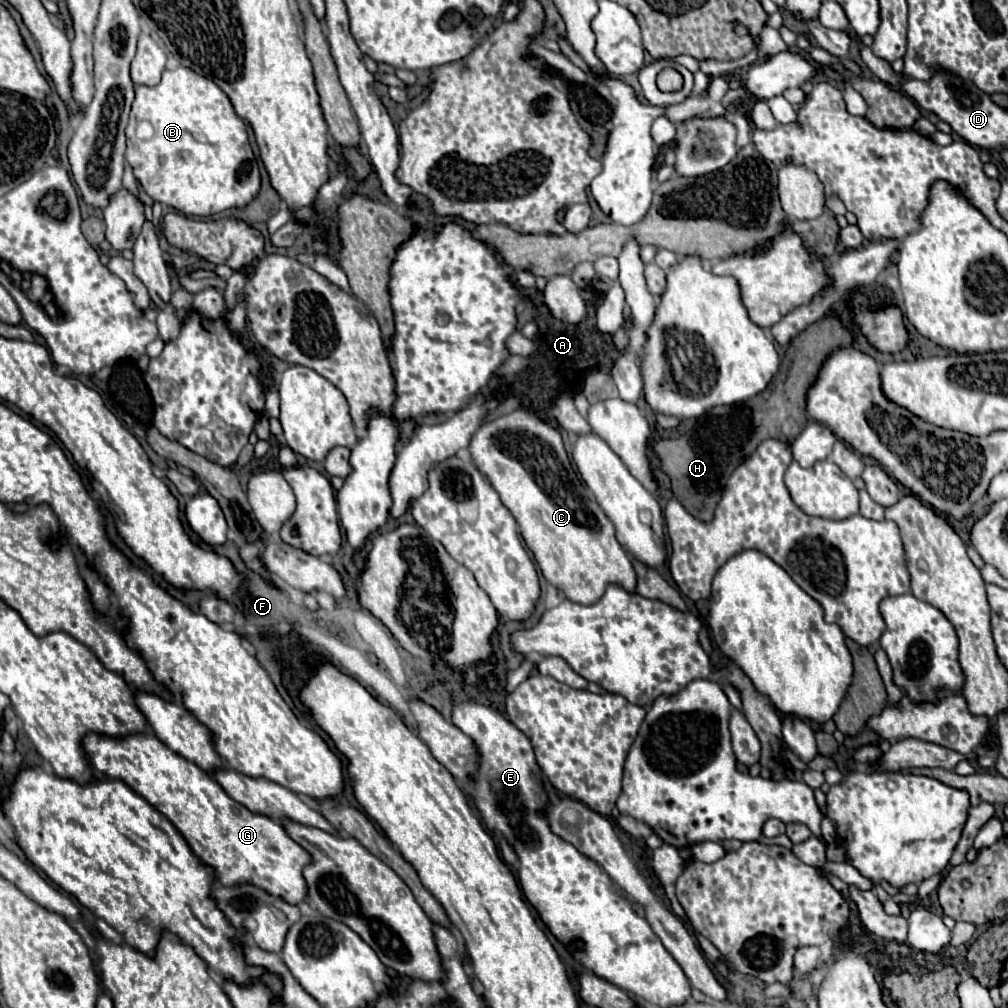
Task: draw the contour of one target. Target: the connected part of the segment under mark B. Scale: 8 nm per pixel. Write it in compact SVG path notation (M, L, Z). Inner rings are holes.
M186 67L166 69L156 87L138 87L126 127L126 161L134 169L134 177L144 191L162 205L174 207L184 215L210 217L226 209L246 207L260 191L260 169L254 159L244 121L236 115L226 93L204 75ZM138 121L148 125L140 127Z

